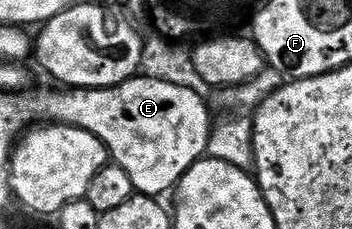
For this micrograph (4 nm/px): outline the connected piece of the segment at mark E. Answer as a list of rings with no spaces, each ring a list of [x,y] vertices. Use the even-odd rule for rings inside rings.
[[[150,75],[128,77],[119,85],[108,89],[76,89],[74,87],[55,87],[54,120],[61,123],[63,118],[71,117],[68,125],[83,121],[82,129],[87,129],[107,149],[110,160],[121,166],[125,175],[133,183],[135,193],[139,195],[160,195],[172,188],[185,172],[200,157],[204,156],[207,139],[213,130],[213,120],[207,114],[207,105],[203,97],[190,84],[162,81]]]

